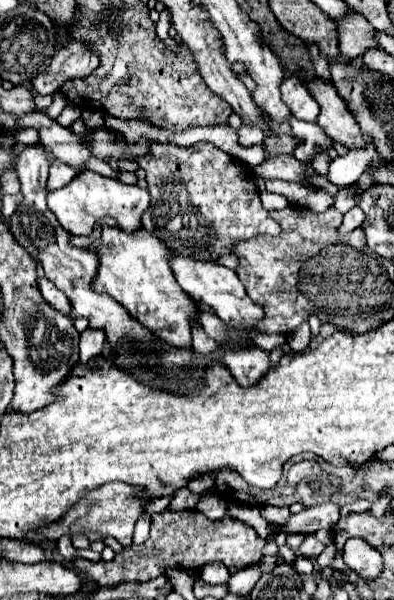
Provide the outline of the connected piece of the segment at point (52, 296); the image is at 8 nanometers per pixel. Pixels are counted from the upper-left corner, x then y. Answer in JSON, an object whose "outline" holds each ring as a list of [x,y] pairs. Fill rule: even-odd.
{"outline":[[[39,278],[37,280],[39,282],[39,288],[41,288],[41,294],[45,296],[45,300],[53,306],[53,308],[57,308],[61,314],[71,314],[71,304],[69,304],[69,298],[53,284],[53,282],[49,282],[47,278]]]}

